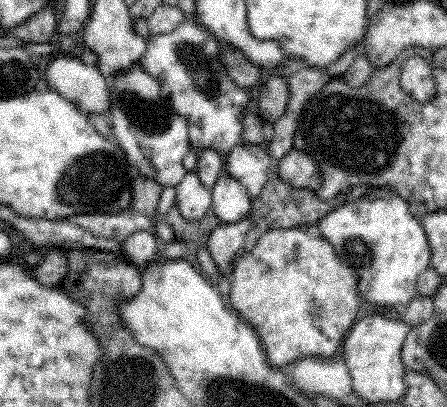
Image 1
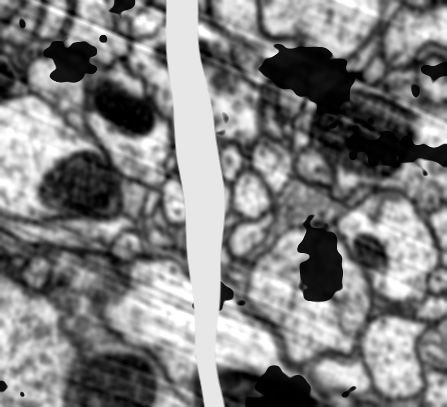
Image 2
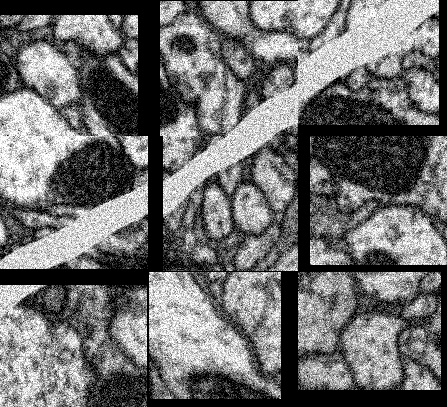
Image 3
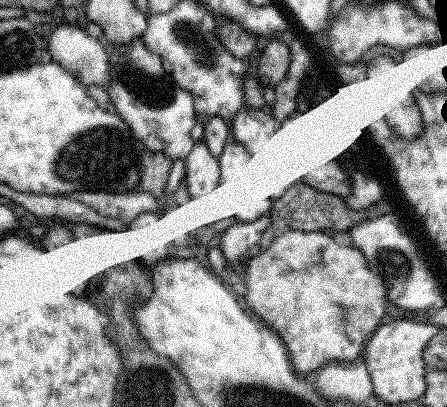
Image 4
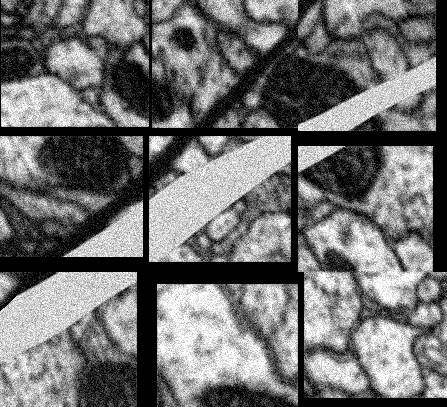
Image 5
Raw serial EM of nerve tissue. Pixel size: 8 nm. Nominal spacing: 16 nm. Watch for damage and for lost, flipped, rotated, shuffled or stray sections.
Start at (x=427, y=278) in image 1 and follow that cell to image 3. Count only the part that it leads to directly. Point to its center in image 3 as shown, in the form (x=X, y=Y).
(x=432, y=284)

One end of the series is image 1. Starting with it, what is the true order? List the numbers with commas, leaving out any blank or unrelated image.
1, 4, 2, 5, 3

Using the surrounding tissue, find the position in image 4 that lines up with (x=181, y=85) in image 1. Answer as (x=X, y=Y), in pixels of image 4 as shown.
(x=181, y=62)

